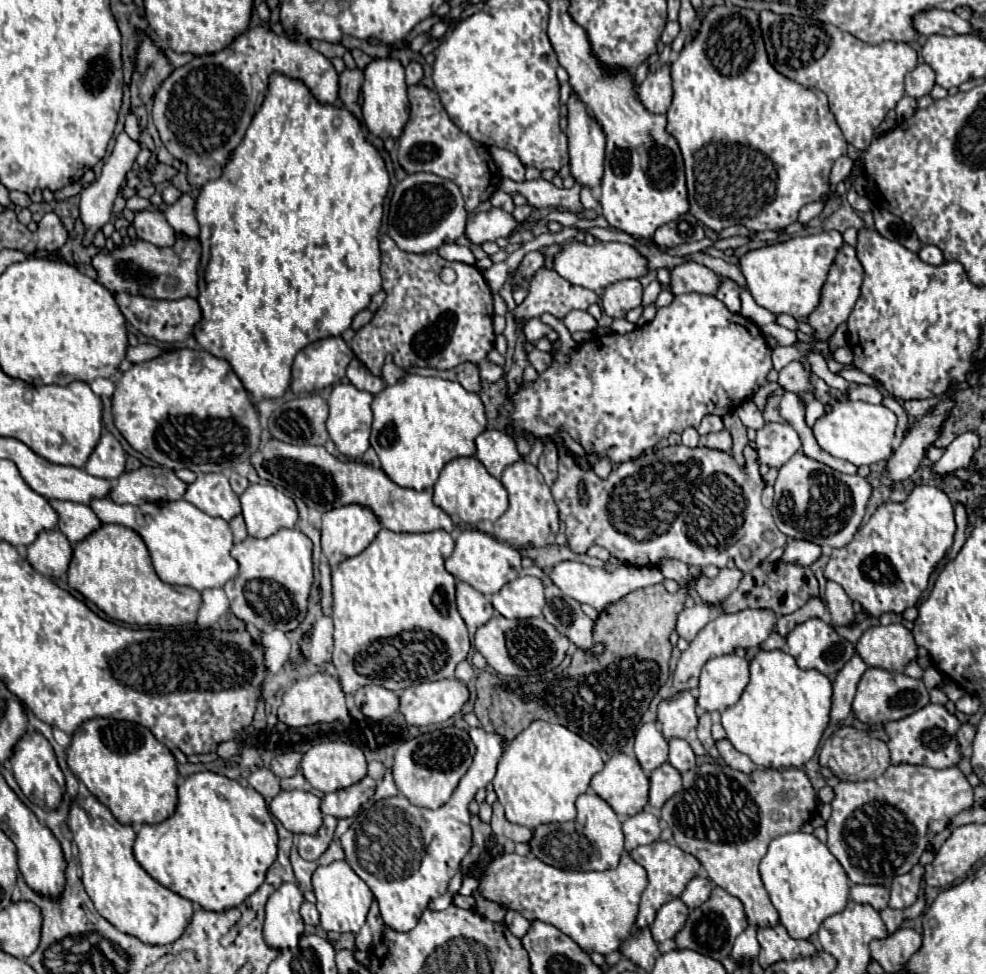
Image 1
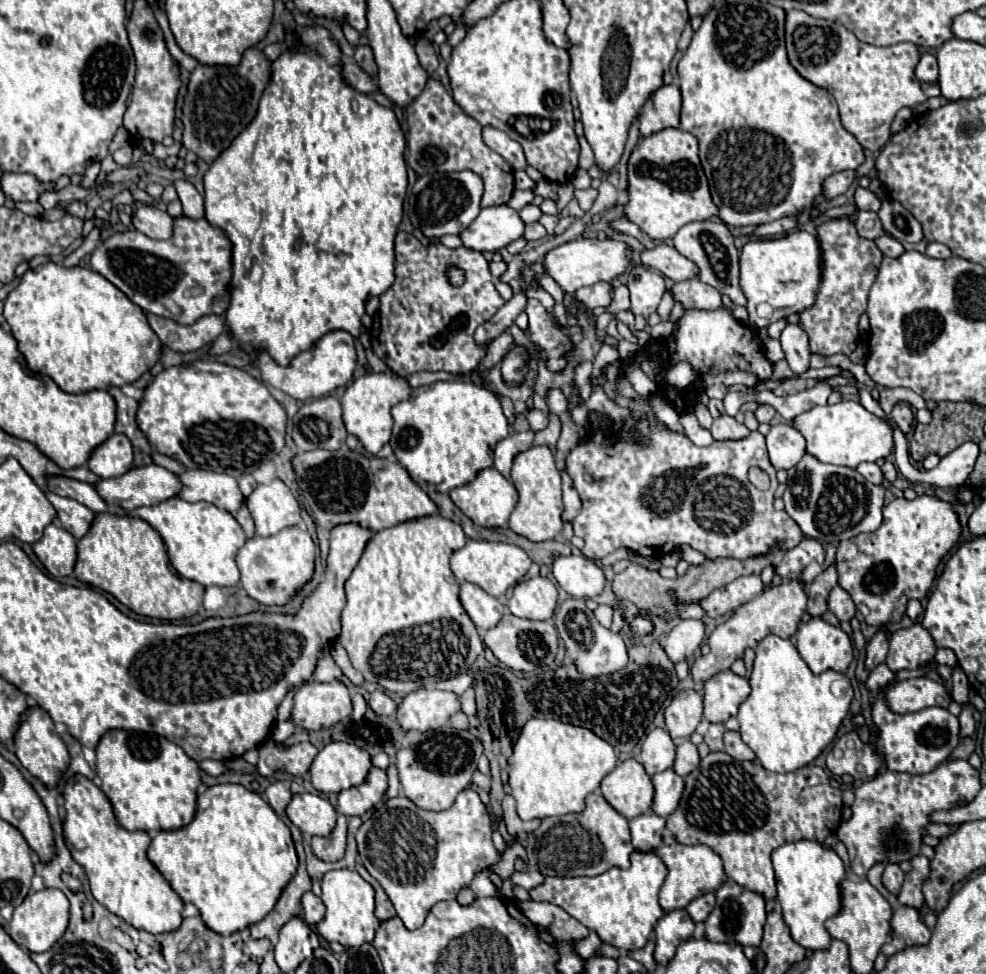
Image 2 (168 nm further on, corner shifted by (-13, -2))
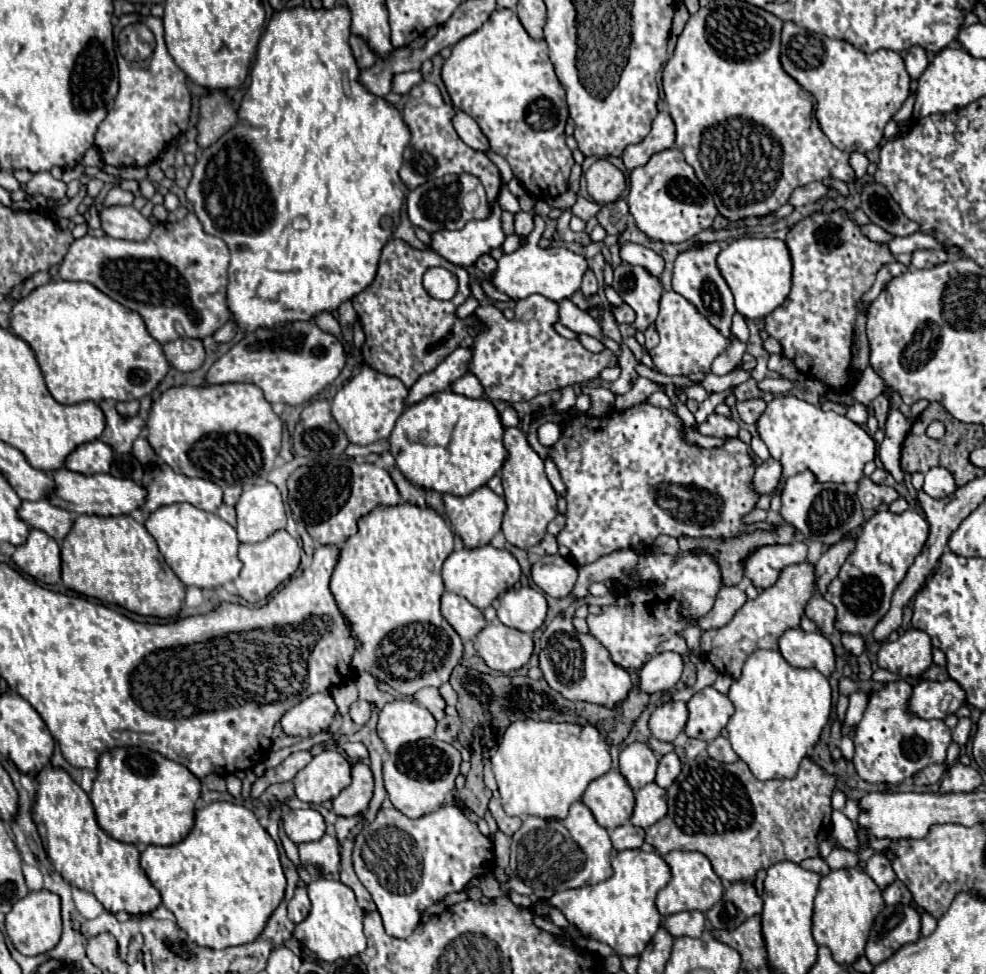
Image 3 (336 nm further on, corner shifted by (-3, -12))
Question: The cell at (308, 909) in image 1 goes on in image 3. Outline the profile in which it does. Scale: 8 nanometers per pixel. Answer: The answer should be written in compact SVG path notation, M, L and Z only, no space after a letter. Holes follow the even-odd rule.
M299 886L295 890L293 900L289 902L289 920L299 924L299 922L303 922L307 918L309 910L311 910L311 902L309 902L309 896L307 896L307 888Z

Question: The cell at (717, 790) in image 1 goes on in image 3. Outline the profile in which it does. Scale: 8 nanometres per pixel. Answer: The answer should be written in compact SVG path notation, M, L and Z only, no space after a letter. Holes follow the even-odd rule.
M701 752L701 756L685 762L681 776L677 776L677 780L667 788L669 812L657 824L647 828L645 842L661 854L669 854L673 850L697 850L709 858L721 880L753 884L759 870L767 870L779 860L803 862L807 858L821 858L819 842L831 834L833 784L835 776L823 774L823 770L809 758L801 762L797 776L791 780L781 778L759 782L743 760L721 764L709 758L707 752Z

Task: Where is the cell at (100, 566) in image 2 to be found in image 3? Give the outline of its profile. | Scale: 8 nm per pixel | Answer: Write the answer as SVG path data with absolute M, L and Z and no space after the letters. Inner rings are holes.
M87 514L77 516L71 532L67 534L61 546L61 560L63 560L61 574L65 588L75 590L89 598L97 598L101 602L117 604L139 616L175 618L185 602L185 586L175 576L175 572L165 564L153 536L145 530L143 524L135 522L131 516L87 516Z

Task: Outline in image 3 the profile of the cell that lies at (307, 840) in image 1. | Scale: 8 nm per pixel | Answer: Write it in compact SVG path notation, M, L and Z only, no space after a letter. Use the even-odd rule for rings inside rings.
M325 834L317 842L305 842L299 846L301 864L311 876L327 876L339 870L339 842L335 836Z

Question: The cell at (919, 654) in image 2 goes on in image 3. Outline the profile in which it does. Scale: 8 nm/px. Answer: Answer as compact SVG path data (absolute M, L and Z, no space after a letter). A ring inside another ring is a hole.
M907 630L895 642L883 642L877 654L877 664L901 678L923 676L931 662L931 642L921 630Z

